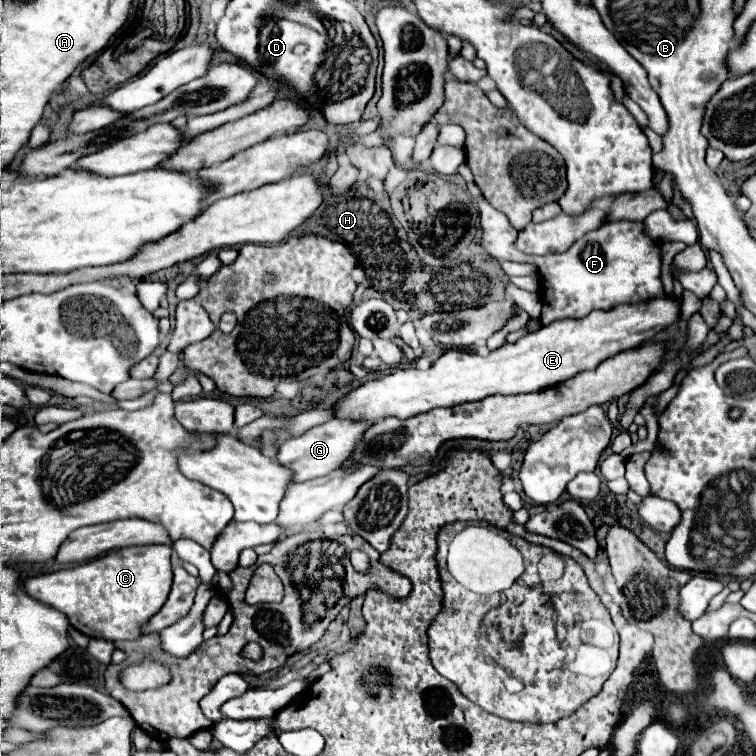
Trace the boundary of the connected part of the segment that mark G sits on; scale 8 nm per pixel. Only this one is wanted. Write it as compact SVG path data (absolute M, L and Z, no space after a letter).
M329 420L325 424L313 426L305 434L291 438L285 444L281 444L275 458L277 458L277 462L281 462L285 468L289 468L293 472L295 482L305 482L305 480L313 480L319 476L327 476L331 470L335 470L355 450L355 446L361 440L367 426L369 426L369 422L365 422L365 420L359 420L359 422Z

